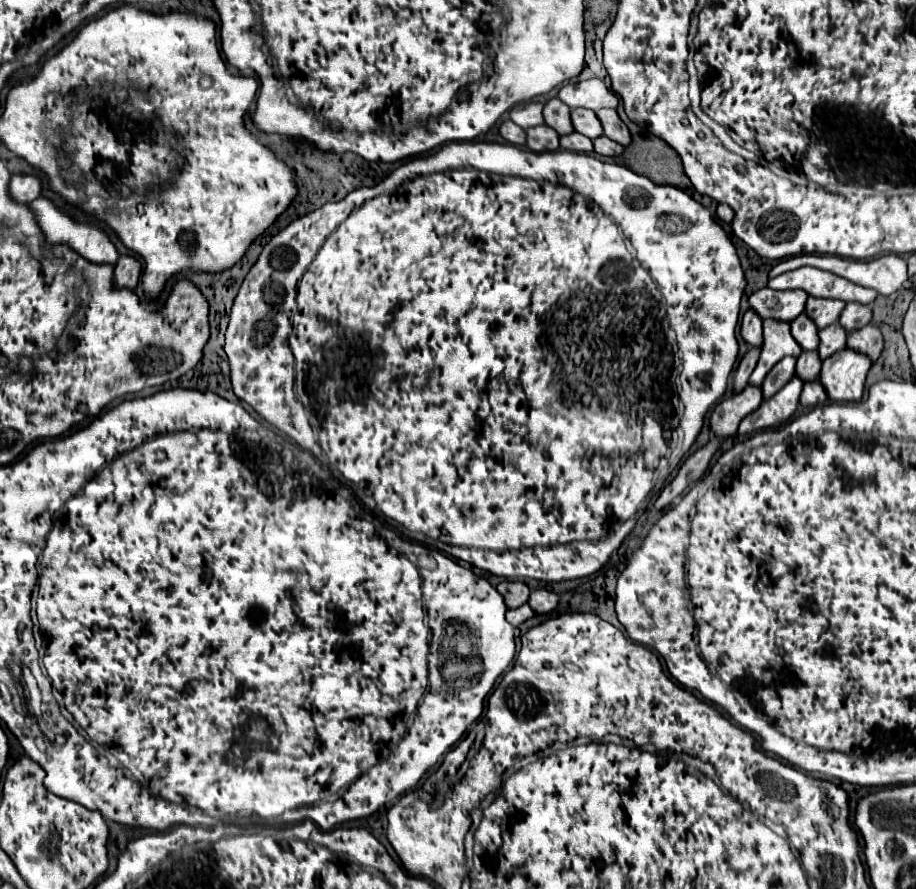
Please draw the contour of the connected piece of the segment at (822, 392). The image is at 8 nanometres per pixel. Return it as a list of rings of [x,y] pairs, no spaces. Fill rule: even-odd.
[[[818,379],[804,383],[804,391],[802,391],[802,397],[800,397],[802,405],[814,407],[814,405],[822,405],[826,401],[828,401],[828,393],[826,393],[826,389],[822,387],[822,383]]]

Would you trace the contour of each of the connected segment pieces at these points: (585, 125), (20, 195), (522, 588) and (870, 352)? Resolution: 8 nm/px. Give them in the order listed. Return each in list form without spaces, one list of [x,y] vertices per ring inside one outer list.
[[[572,109],[572,125],[574,125],[574,131],[578,131],[590,139],[596,139],[602,135],[600,119],[590,109]]]
[[[14,175],[10,179],[10,191],[16,201],[34,201],[42,193],[42,179],[36,175]]]
[[[504,581],[496,589],[504,595],[508,609],[518,609],[520,605],[528,603],[530,587],[526,583],[522,583],[522,581]]]
[[[872,323],[866,327],[854,329],[848,333],[848,347],[856,349],[860,353],[866,353],[872,361],[876,361],[882,353],[882,347],[884,347],[882,331]]]

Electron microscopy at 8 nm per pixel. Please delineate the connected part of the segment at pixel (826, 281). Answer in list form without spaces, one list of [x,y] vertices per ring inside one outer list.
[[[800,267],[788,273],[782,273],[768,281],[770,289],[804,289],[812,297],[826,297],[826,299],[842,299],[846,303],[858,301],[870,305],[876,299],[876,291],[856,285],[844,277],[832,275],[828,271],[816,267]]]

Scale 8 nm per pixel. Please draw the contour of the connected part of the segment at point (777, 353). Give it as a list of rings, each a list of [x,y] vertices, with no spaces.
[[[764,319],[764,343],[760,361],[750,375],[750,383],[762,385],[766,373],[784,357],[792,355],[798,357],[802,353],[802,347],[796,343],[796,339],[790,333],[790,323],[776,321],[776,319]]]

